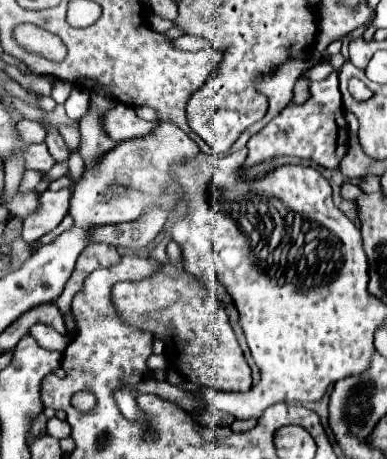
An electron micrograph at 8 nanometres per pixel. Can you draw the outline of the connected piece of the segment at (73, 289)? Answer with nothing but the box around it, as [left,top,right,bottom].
[56,245,120,313]

